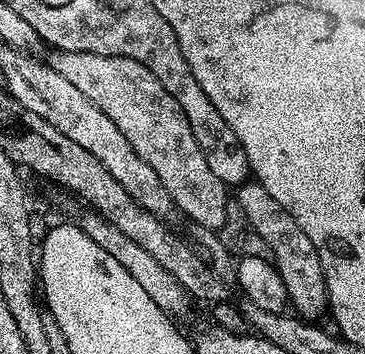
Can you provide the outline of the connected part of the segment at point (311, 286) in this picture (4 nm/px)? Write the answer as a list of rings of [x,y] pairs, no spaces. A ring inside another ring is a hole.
[[[246,181],[236,188],[235,205],[247,217],[251,229],[263,237],[263,242],[267,244],[267,249],[271,249],[273,263],[279,269],[279,277],[283,277],[283,285],[287,285],[287,297],[289,307],[292,308],[300,318],[306,321],[320,320],[320,315],[326,314],[329,298],[325,288],[325,278],[323,269],[319,261],[319,255],[315,253],[315,245],[307,241],[307,233],[295,225],[295,221],[267,193],[267,189],[259,182]]]

